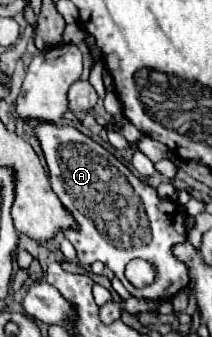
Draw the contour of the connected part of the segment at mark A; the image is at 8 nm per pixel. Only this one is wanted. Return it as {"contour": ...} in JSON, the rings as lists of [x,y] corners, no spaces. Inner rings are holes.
{"contour":[[[28,120],[28,124],[34,126],[36,136],[40,140],[40,146],[44,150],[52,190],[58,194],[64,208],[70,210],[78,222],[78,230],[66,230],[64,236],[74,244],[80,264],[84,268],[90,268],[90,264],[94,264],[96,260],[102,262],[106,268],[110,268],[114,272],[114,276],[126,286],[126,290],[134,298],[142,298],[142,300],[150,300],[150,302],[172,300],[174,294],[180,292],[180,282],[182,282],[182,288],[186,288],[190,282],[186,264],[180,262],[172,254],[172,246],[186,242],[186,238],[188,238],[188,214],[186,214],[186,210],[182,212],[180,206],[170,198],[160,198],[158,192],[146,180],[138,180],[114,154],[110,154],[106,148],[102,148],[92,138],[84,136],[74,126],[62,124],[62,128],[60,128],[60,126],[54,126],[48,122],[36,122],[36,120]],[[130,258],[146,258],[146,260],[154,262],[158,274],[156,274],[156,280],[152,286],[134,288],[124,278],[124,266],[126,266],[126,262],[130,262]]]}

